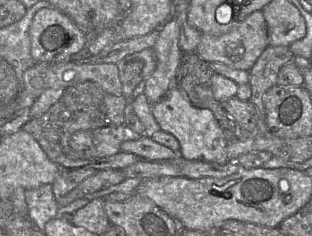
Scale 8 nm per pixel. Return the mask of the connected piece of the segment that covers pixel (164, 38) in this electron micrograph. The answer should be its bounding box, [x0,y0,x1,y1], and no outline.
[144,17,184,105]

